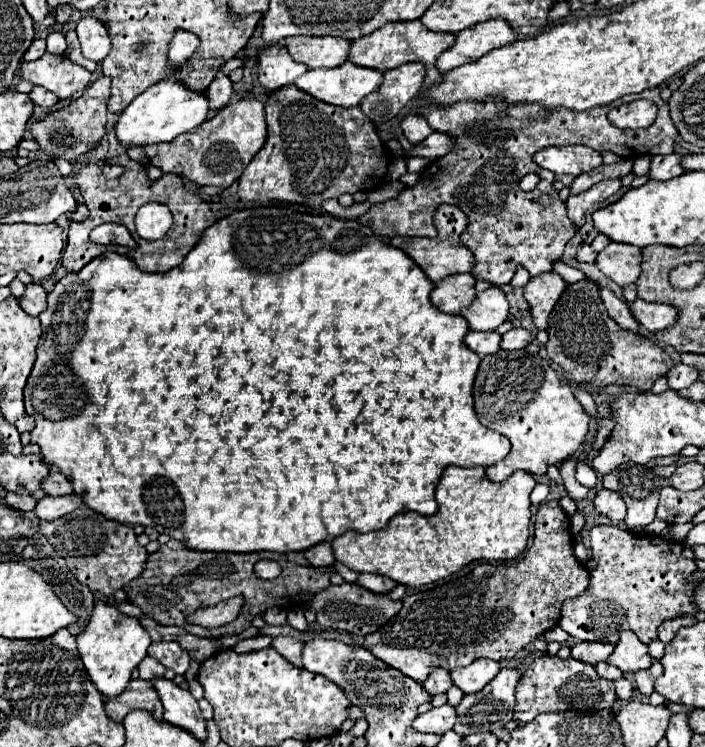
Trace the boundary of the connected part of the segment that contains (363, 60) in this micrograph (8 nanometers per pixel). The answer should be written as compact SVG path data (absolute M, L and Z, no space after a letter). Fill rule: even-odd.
M418 19L416 21L402 21L402 23L386 25L374 33L370 33L370 37L356 39L350 47L348 61L356 63L360 67L370 67L370 69L378 69L378 71L394 69L404 63L418 61L426 67L426 77L424 77L424 85L422 85L426 89L426 85L430 85L430 81L438 81L438 77L442 77L438 73L438 69L434 67L434 61L442 51L446 51L452 45L454 45L454 35L450 35L450 33L426 31L426 27Z

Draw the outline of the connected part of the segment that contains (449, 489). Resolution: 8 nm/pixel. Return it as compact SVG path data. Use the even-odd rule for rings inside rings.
M450 465L442 473L440 485L436 489L438 513L434 513L432 517L426 517L426 515L418 515L410 511L396 515L390 521L390 525L380 531L368 531L368 533L346 531L344 535L332 541L336 561L350 567L352 571L378 573L408 587L420 587L420 585L440 581L448 575L458 573L462 567L466 567L472 561L512 561L526 549L526 543L528 543L528 535L530 535L528 527L532 517L530 493L534 485L536 485L534 477L526 475L526 471L516 471L506 481L492 483L484 475L484 467Z

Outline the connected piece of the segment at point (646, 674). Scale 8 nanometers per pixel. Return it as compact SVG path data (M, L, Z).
M654 661L654 665L646 671L638 671L634 675L636 679L636 689L642 693L642 695L652 695L654 691L654 681L662 675L662 663L660 661Z

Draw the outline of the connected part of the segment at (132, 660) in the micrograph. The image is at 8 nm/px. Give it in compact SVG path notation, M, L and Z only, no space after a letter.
M96 603L94 613L90 617L88 627L84 633L76 637L78 641L78 651L84 661L84 667L96 685L96 689L106 697L116 697L126 689L126 683L132 679L132 671L140 665L140 661L148 655L150 647L150 635L146 629L140 625L138 619L122 615L116 607L108 607L106 603Z

